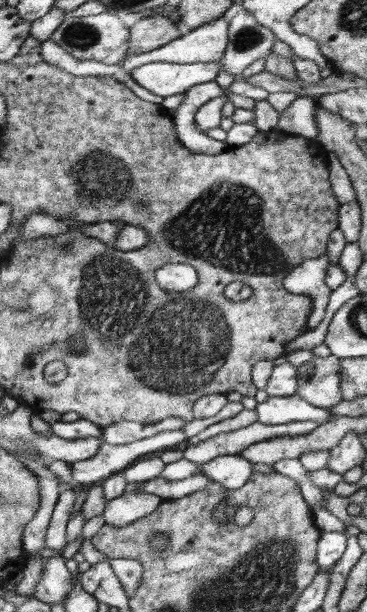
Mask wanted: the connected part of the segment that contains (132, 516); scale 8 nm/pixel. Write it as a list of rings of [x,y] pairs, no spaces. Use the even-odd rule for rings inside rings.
[[[139,491],[124,492],[122,496],[106,502],[106,523],[113,528],[125,528],[140,518],[152,514],[163,498]]]

